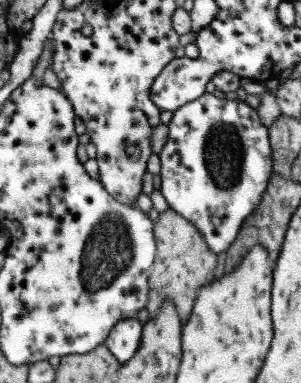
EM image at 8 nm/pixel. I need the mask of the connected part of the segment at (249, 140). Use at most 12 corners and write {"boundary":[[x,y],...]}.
{"boundary":[[243,100],[174,110],[159,193],[216,255],[272,171]]}

